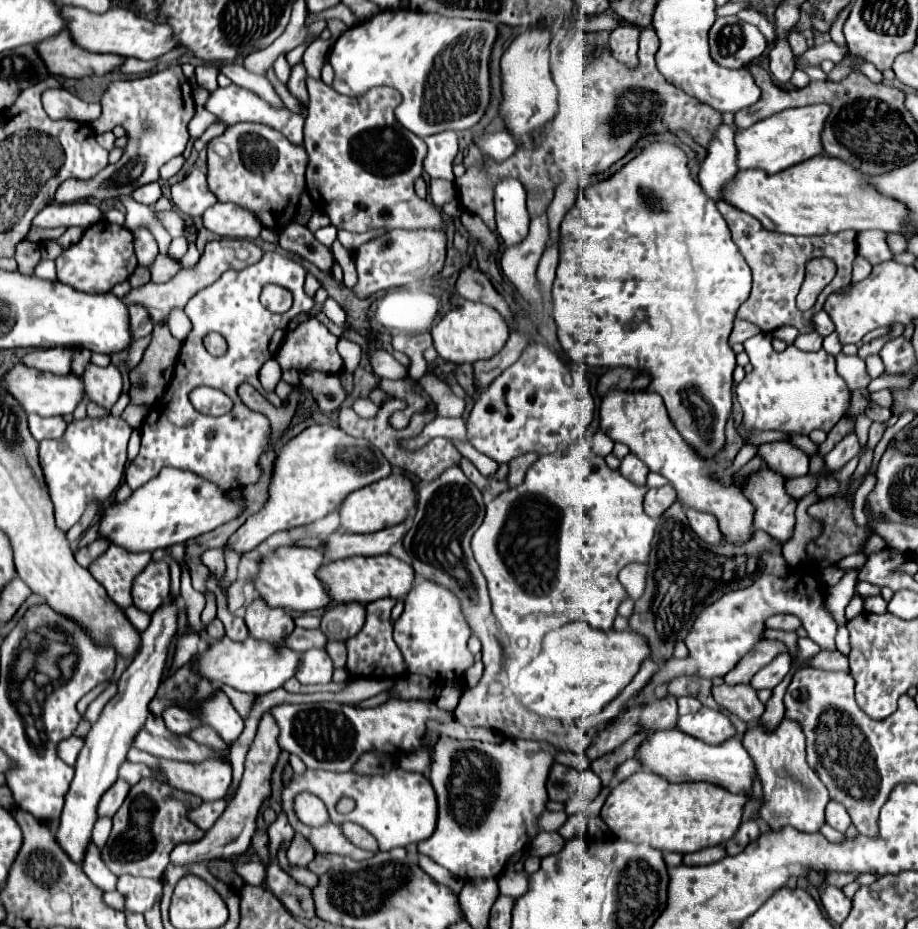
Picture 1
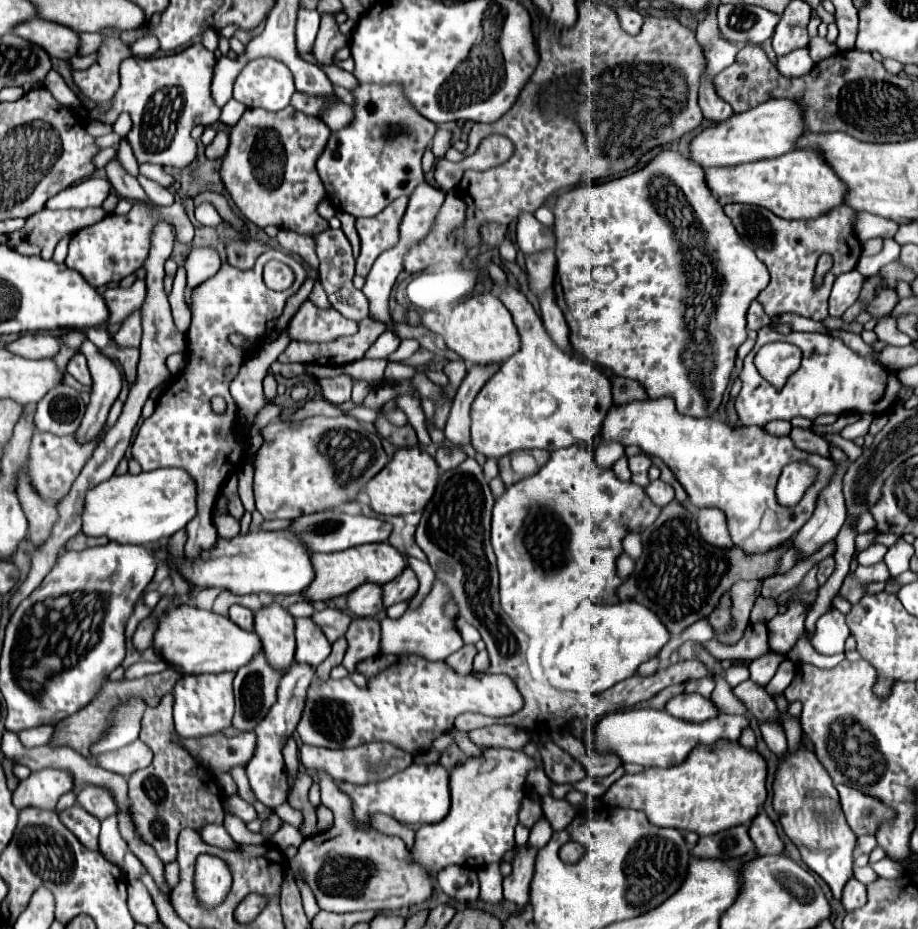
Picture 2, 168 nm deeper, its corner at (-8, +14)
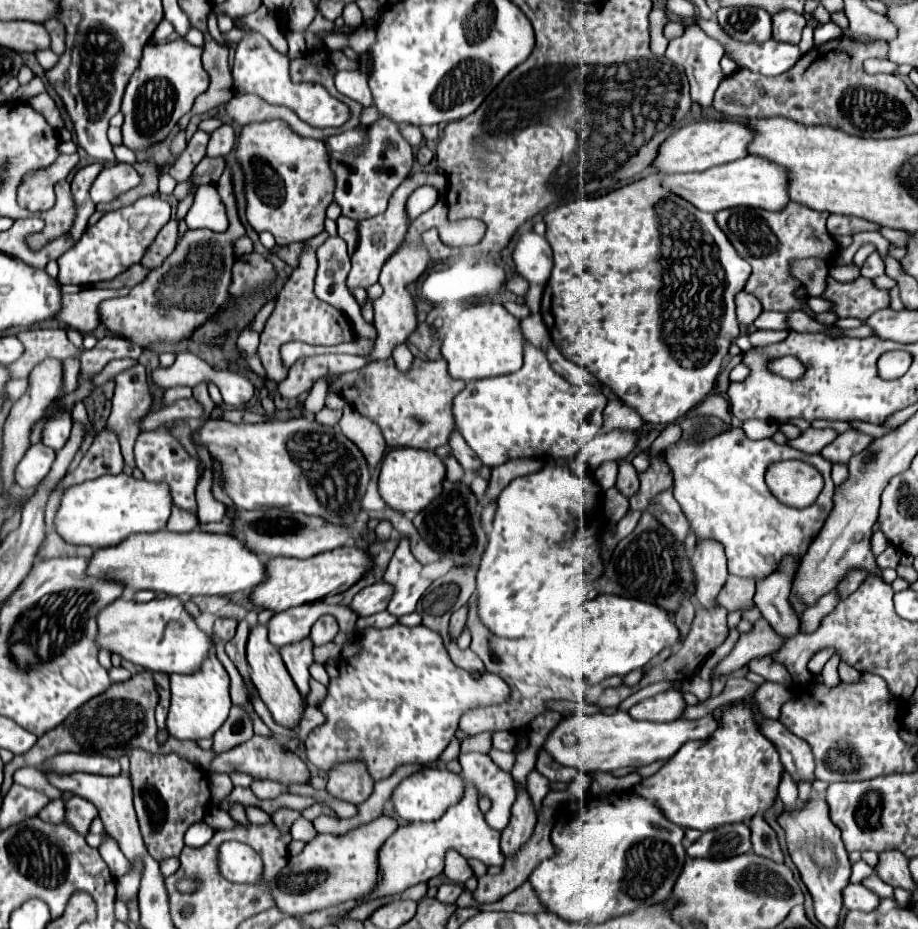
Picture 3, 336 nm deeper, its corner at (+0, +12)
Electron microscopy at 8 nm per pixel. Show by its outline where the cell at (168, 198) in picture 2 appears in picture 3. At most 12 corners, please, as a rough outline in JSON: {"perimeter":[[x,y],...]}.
{"perimeter":[[112,163],[90,197],[108,203],[140,183],[128,163]]}

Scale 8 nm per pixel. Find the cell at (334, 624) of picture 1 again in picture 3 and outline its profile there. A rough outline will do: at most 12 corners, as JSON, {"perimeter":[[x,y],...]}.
{"perimeter":[[380,581],[352,599],[352,611],[368,617],[386,609],[394,587]]}

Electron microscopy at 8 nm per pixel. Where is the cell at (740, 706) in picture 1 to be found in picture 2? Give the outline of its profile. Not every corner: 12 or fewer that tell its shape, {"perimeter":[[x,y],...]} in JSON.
{"perimeter":[[748,679],[732,691],[760,723],[778,719],[776,703]]}

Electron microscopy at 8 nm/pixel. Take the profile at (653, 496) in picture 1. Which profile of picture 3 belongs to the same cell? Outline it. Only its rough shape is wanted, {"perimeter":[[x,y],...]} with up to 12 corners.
{"perimeter":[[664,453],[638,473],[640,493],[630,497],[632,511],[644,511],[650,499],[674,481]]}

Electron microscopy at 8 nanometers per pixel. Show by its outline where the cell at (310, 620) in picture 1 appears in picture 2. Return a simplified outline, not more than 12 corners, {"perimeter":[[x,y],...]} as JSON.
{"perimeter":[[301,601],[288,611],[294,618],[311,617],[311,602]]}

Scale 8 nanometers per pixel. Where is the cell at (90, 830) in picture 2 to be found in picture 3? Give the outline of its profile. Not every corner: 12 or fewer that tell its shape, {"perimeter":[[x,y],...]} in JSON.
{"perimeter":[[58,799],[42,807],[38,817],[64,823],[64,803]]}

